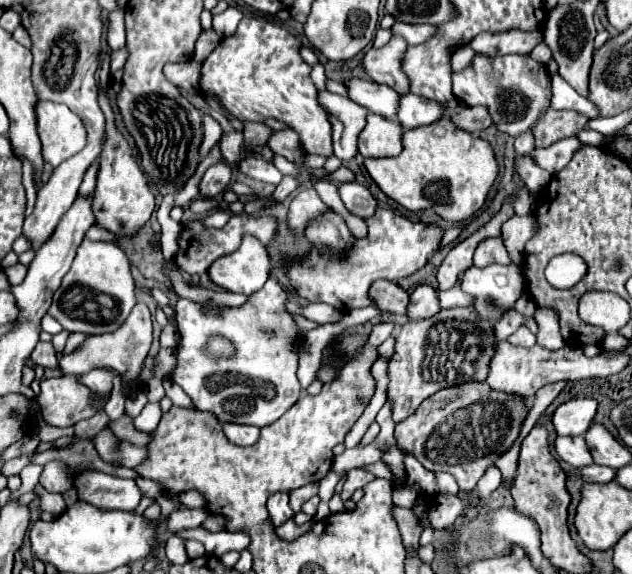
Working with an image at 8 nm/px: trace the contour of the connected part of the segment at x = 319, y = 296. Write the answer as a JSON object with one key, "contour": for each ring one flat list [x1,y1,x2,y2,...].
{"contour":[[377,209,373,217,365,219,369,233,365,239,357,239,353,245,353,251,345,259,327,259,319,257,315,249,311,249,311,257,307,263,291,265,287,275,293,285,293,289,307,299,309,303,327,303,341,313,347,313,355,307,367,307,371,305,371,299,367,295,369,287,377,279,403,279,419,271,425,261,439,249,443,239,443,229,437,225,427,223,413,223,401,215,395,215,387,209]]}

